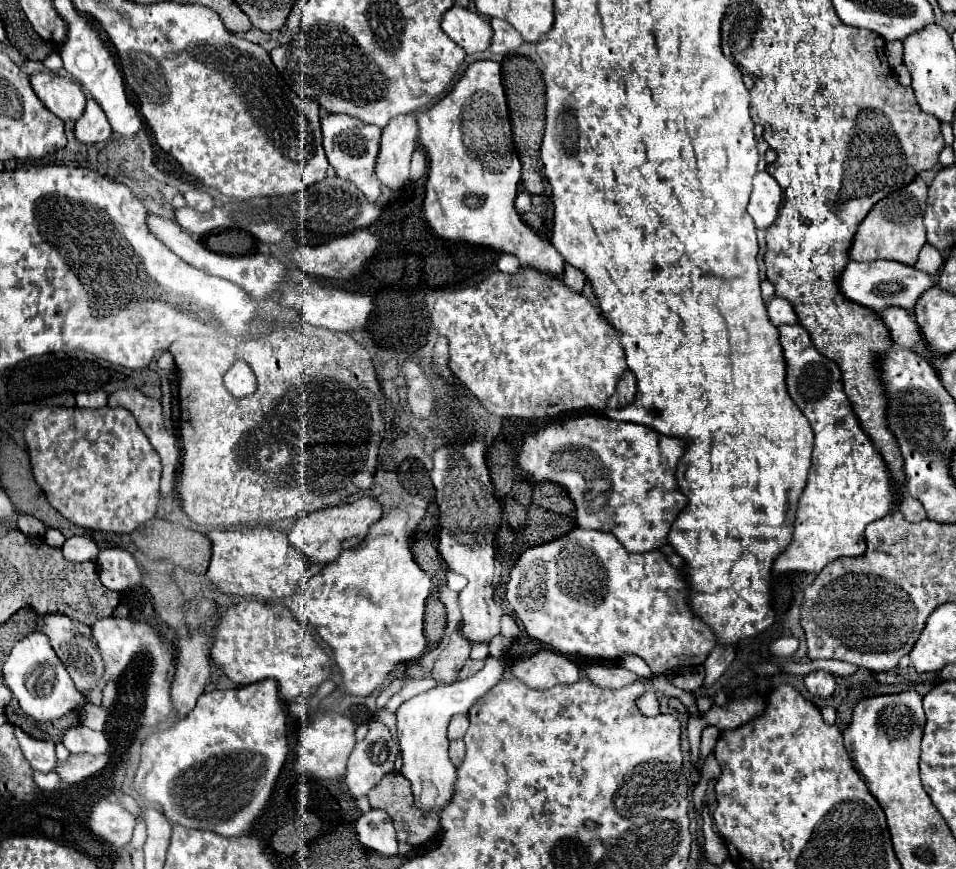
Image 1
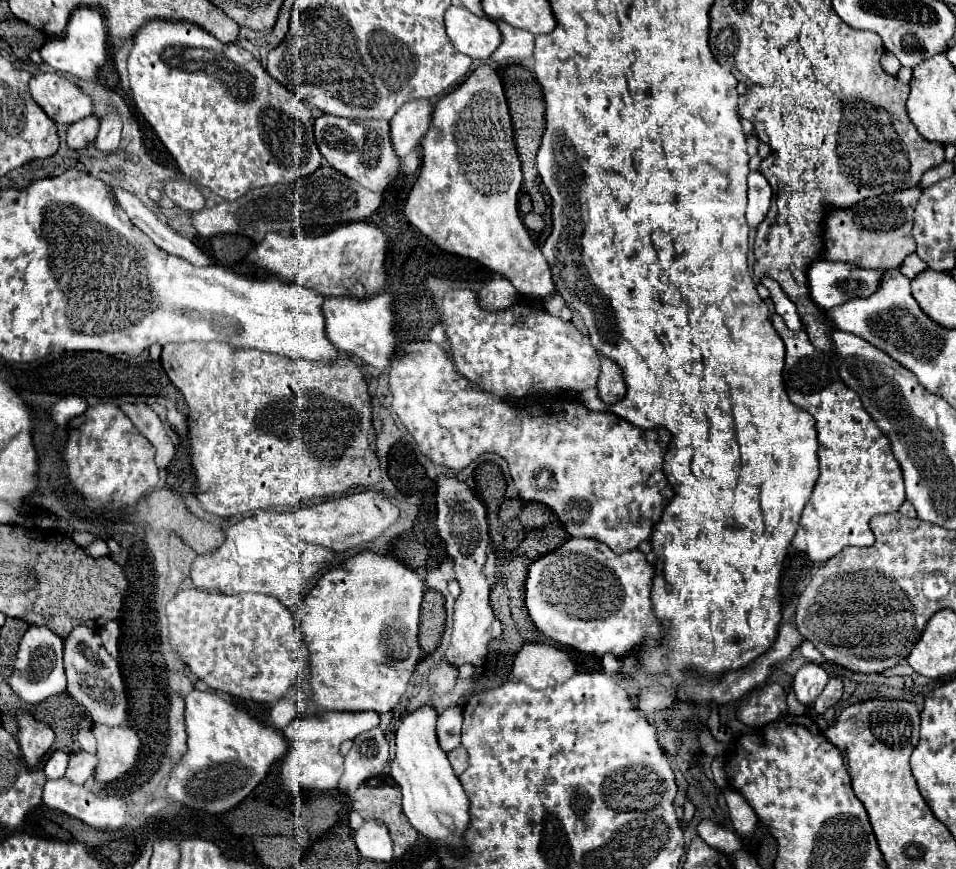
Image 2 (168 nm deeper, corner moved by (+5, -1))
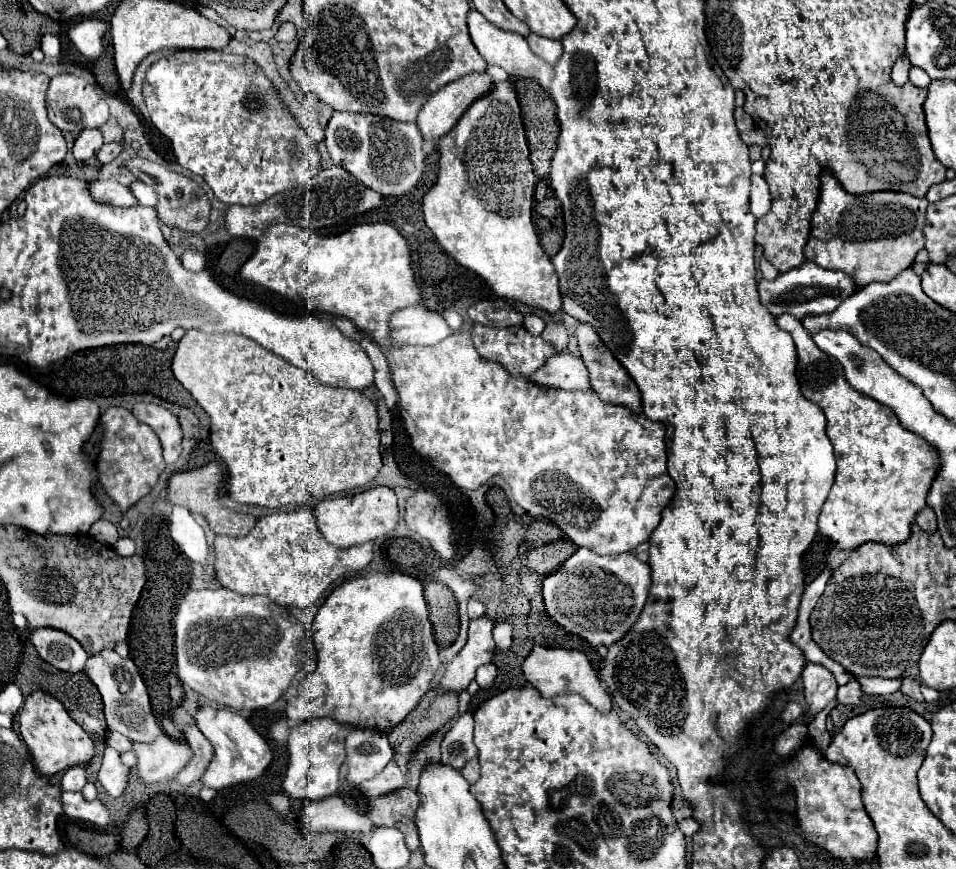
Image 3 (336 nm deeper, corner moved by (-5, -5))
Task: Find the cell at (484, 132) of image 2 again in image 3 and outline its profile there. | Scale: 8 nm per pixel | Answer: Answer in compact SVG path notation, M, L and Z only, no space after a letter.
M509 80L497 82L489 96L483 96L483 100L471 104L463 118L457 122L457 126L439 140L439 154L439 178L421 202L425 224L435 234L443 250L447 250L457 264L473 270L479 278L483 278L497 298L513 300L517 304L545 310L549 314L559 312L561 294L555 266L541 248L531 218L533 190L537 178L529 160L525 128L513 84Z

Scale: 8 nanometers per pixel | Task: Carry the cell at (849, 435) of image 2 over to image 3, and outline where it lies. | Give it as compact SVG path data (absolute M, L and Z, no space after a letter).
M783 314L777 318L777 326L789 332L795 340L799 356L797 378L801 384L801 392L807 400L819 404L821 410L825 412L827 436L835 448L837 472L835 472L835 484L819 516L821 534L825 534L837 548L857 548L871 540L885 544L897 544L907 540L911 536L911 524L915 522L917 512L927 506L929 488L939 472L939 452L925 438L905 430L899 424L895 412L891 412L891 408L853 390L843 376L841 364L815 346L809 332L803 328L799 320L795 320L791 314Z

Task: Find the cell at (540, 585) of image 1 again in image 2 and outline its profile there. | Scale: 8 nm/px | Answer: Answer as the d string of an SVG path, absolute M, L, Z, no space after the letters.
M569 538L561 548L531 562L525 582L525 608L535 628L559 646L595 656L607 652L625 656L649 638L663 638L663 626L653 614L651 588L653 566L641 550L615 554L597 540Z

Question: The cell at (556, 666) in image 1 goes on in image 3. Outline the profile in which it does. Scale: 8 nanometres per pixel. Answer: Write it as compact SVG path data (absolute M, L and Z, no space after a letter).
M533 646L531 654L523 662L523 674L529 680L533 688L541 692L541 696L557 696L565 692L577 692L585 696L599 712L609 712L613 702L611 696L607 696L607 690L601 686L595 670L591 668L591 662L587 656L579 650L565 650L565 648L545 648L545 646Z

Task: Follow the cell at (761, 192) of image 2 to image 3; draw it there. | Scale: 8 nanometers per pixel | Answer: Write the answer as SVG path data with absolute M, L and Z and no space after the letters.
M753 174L751 176L751 214L755 218L761 218L769 212L771 208L771 194L769 194L769 186L765 182L763 176Z

